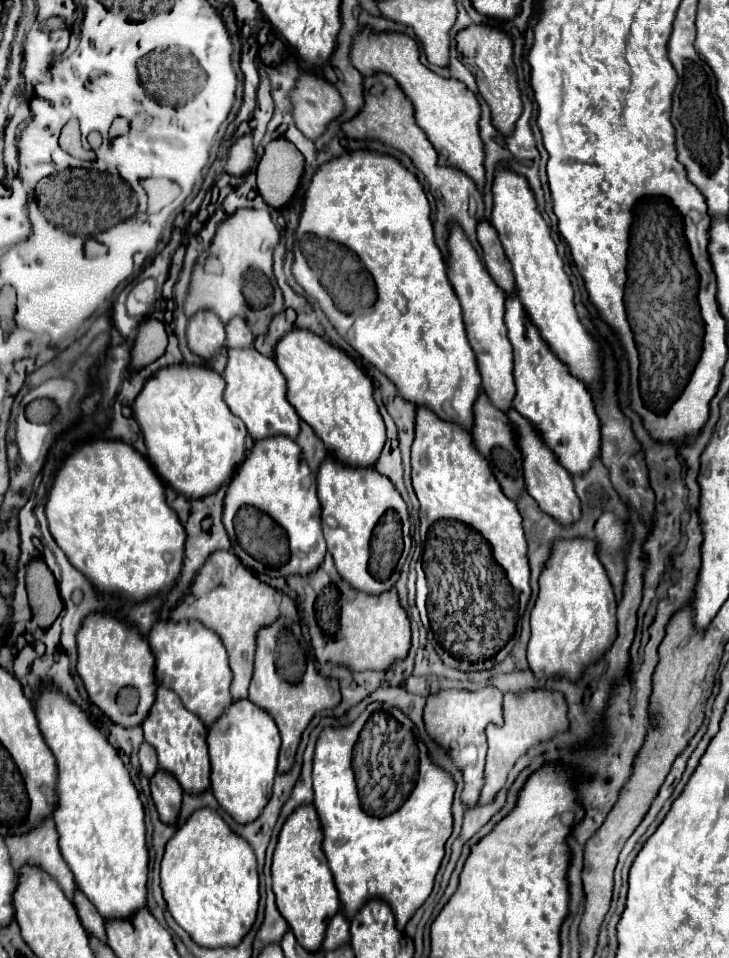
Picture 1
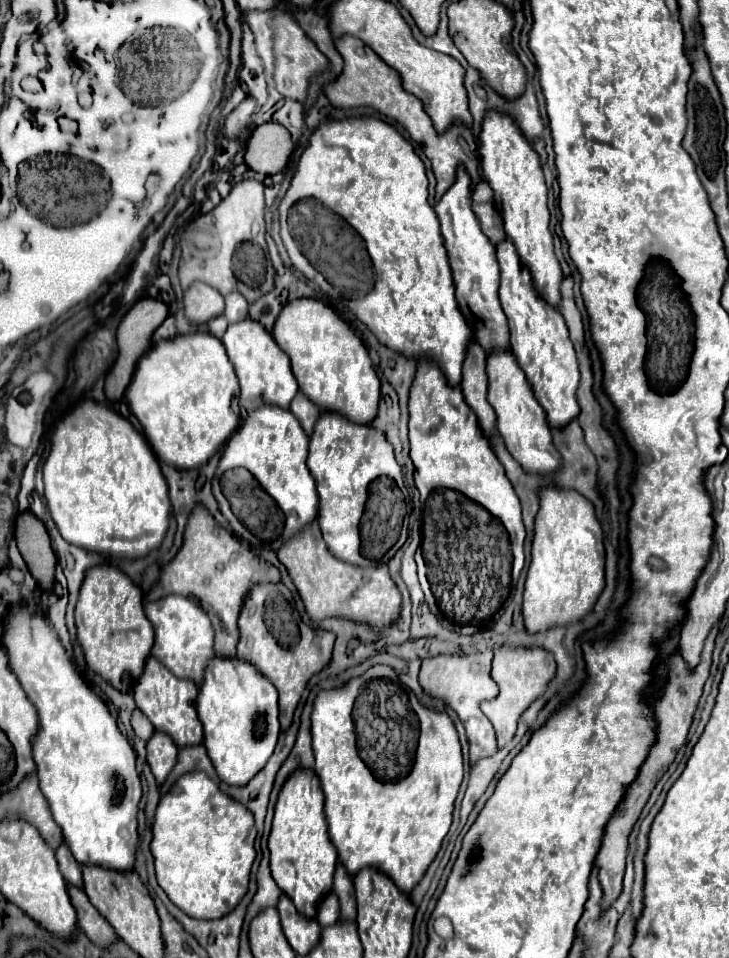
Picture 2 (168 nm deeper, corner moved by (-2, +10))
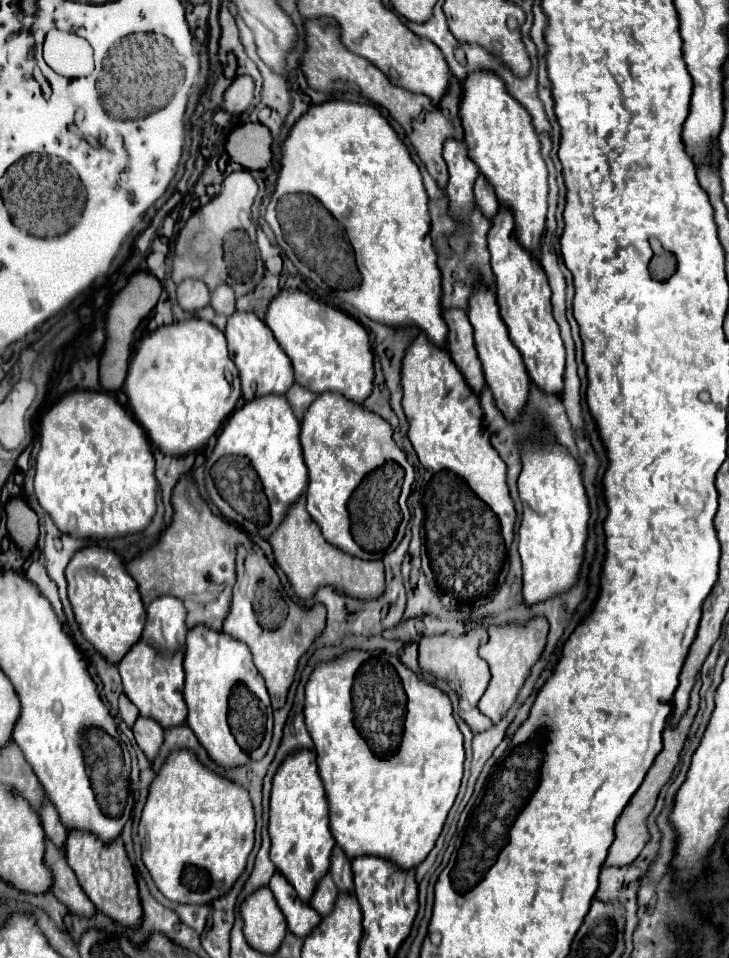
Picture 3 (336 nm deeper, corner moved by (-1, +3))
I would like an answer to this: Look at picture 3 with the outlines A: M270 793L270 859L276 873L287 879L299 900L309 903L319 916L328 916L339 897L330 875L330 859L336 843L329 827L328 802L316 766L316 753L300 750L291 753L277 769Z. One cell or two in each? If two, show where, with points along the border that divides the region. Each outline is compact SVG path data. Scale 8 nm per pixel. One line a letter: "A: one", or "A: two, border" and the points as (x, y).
A: two, border (329, 873), (318, 882), (309, 902)

